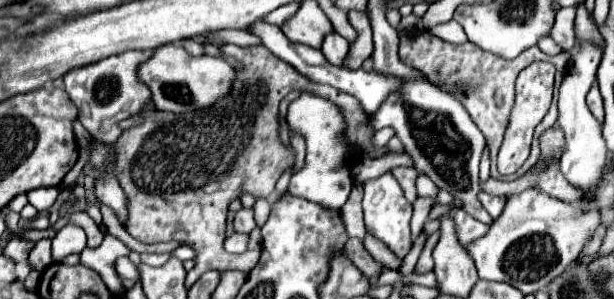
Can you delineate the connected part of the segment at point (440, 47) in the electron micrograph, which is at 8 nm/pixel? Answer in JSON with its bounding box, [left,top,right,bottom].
[400,31,570,181]

